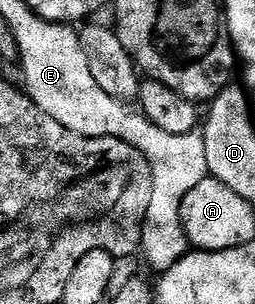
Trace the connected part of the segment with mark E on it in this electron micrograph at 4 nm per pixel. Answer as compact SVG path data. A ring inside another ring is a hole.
M42 20L41 24L24 25L17 37L18 59L22 63L21 86L41 111L60 121L64 129L86 139L124 141L135 147L148 164L150 204L142 227L140 223L140 251L146 254L146 263L155 273L172 269L176 261L188 254L182 228L182 202L209 174L203 136L197 130L179 135L164 133L164 129L156 129L133 106L104 93L87 67L78 41L79 32L71 24Z

